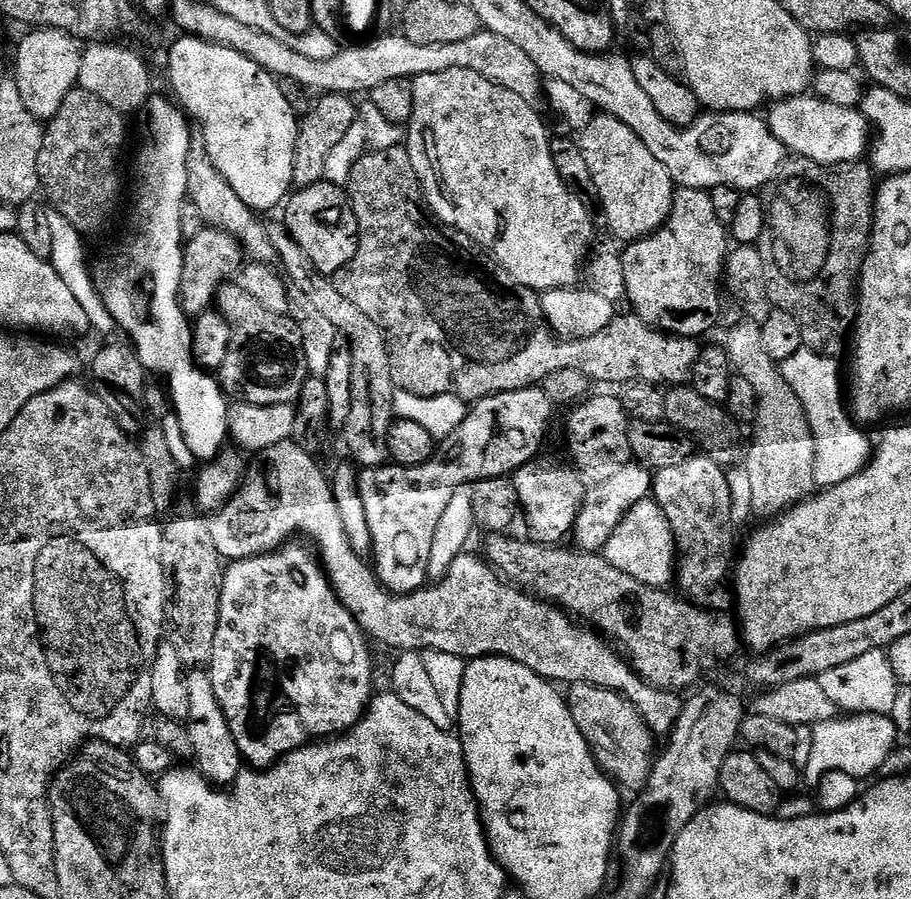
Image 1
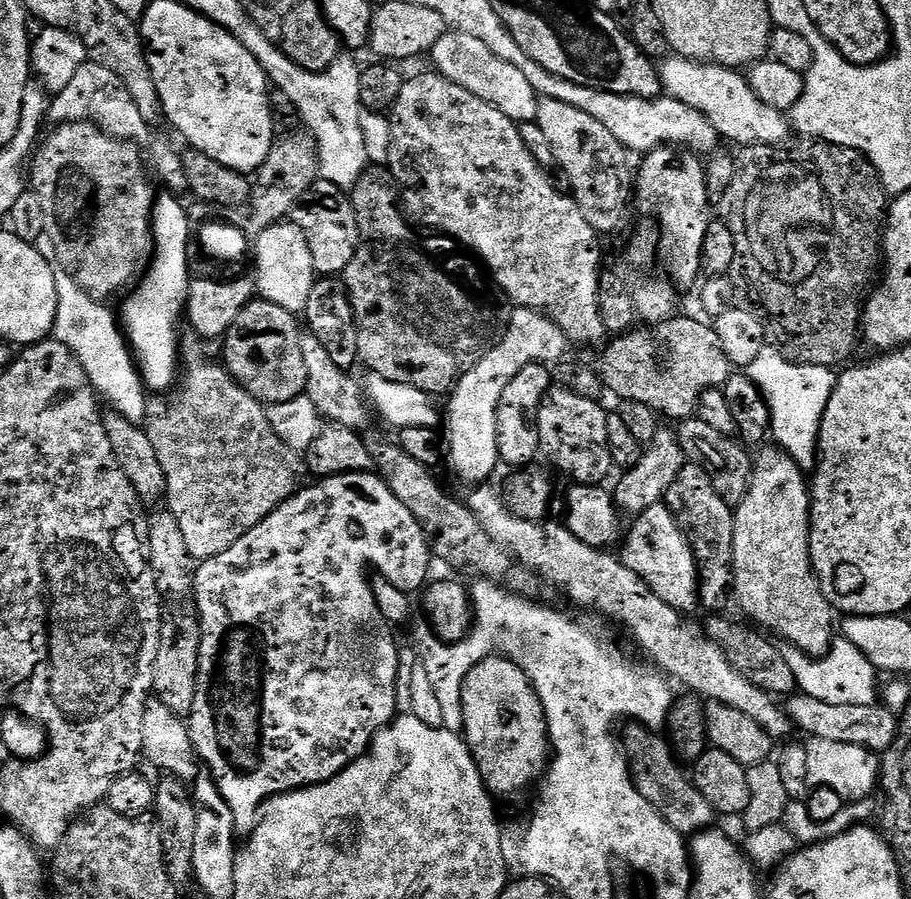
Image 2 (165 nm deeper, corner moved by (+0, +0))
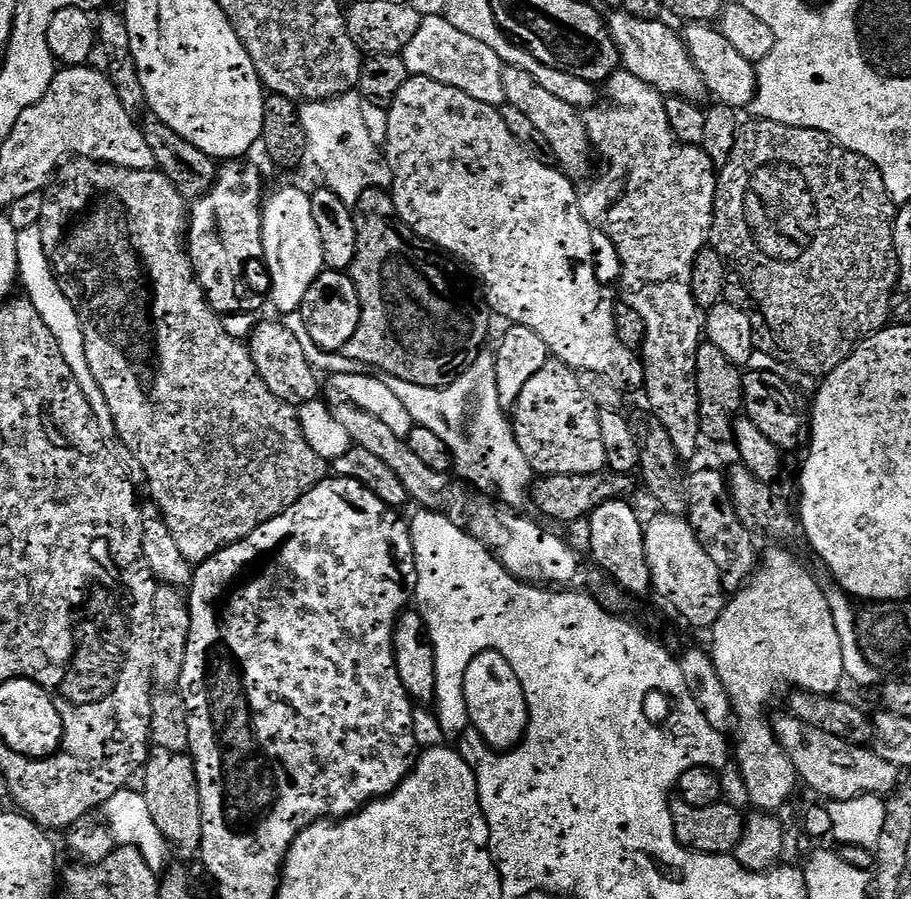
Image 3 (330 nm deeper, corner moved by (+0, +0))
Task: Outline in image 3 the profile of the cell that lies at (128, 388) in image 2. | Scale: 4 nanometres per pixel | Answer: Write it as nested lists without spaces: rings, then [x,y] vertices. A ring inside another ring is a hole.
[[[40,224],[18,232],[19,283],[22,288],[24,284],[23,295],[34,306],[34,310],[38,310],[38,314],[42,314],[42,322],[46,322],[46,326],[50,326],[50,334],[54,334],[54,338],[62,350],[62,358],[66,358],[66,366],[70,366],[78,386],[82,386],[82,394],[86,394],[86,402],[90,402],[90,410],[94,410],[94,418],[98,422],[102,434],[105,438],[115,437],[116,427],[114,418],[110,414],[110,406],[106,406],[106,394],[102,394],[102,386],[98,386],[98,382],[94,382],[94,374],[90,374],[90,362],[86,362],[86,346],[77,305],[73,304],[70,298],[66,298],[66,294],[56,278],[46,240],[44,244],[44,236],[46,237],[46,232]]]

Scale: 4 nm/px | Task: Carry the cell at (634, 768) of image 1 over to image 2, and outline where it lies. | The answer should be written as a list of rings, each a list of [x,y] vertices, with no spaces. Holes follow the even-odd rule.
[[[629,723],[622,732],[622,747],[628,757],[632,781],[636,783],[638,794],[646,798],[666,818],[671,828],[685,838],[691,838],[697,832],[707,832],[718,820],[715,809],[702,796],[689,773],[680,769],[681,761],[667,739],[660,737],[659,731],[645,728],[643,724]]]

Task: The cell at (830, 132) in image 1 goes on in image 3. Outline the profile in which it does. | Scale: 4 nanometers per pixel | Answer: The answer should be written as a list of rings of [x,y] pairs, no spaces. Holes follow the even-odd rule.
[[[623,10],[613,11],[611,15],[607,17],[608,29],[620,50],[622,64],[627,72],[642,78],[651,88],[656,88],[665,97],[681,96],[687,100],[703,101],[703,96],[706,96],[704,78],[690,58],[688,48],[684,45],[681,33],[677,29],[675,32],[674,29],[667,28],[662,22],[663,19],[643,20]]]

